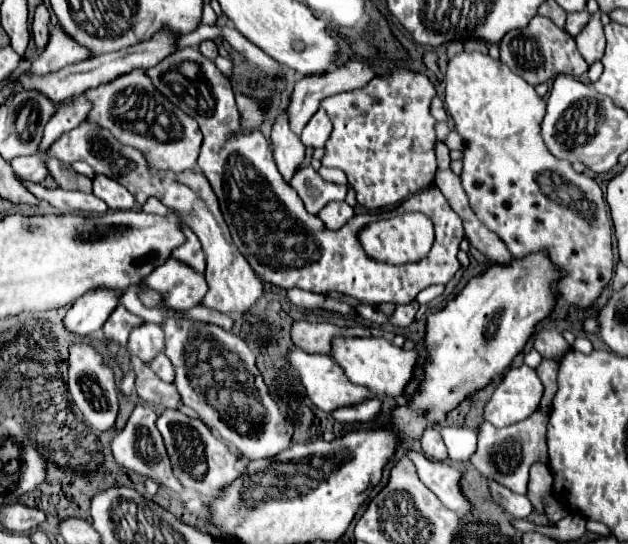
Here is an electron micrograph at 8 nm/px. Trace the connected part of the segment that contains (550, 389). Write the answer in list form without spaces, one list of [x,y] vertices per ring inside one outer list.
[[[543,359],[543,363],[537,367],[537,375],[545,387],[545,395],[541,399],[541,405],[551,405],[555,393],[557,393],[557,363]]]

